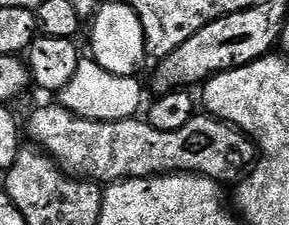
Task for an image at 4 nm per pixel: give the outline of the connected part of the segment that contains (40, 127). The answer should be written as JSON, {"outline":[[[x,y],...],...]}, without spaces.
{"outline":[[[41,107],[30,117],[27,135],[40,150],[57,160],[66,175],[102,185],[119,183],[122,179],[150,179],[152,175],[202,175],[219,185],[233,185],[248,175],[259,154],[249,136],[208,113],[195,113],[180,129],[155,129],[141,117],[104,123],[81,115],[65,107]]]}

